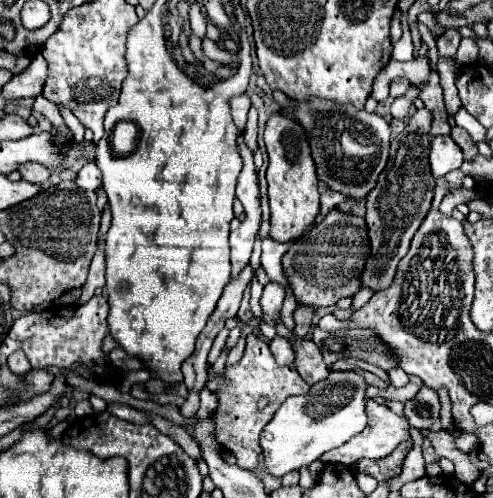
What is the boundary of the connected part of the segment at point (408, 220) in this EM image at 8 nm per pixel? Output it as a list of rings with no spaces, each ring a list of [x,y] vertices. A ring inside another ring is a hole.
[[[426,108],[416,110],[416,114],[406,124],[406,128],[392,140],[388,164],[380,172],[374,190],[368,194],[366,224],[368,224],[372,252],[366,260],[362,284],[374,290],[390,288],[400,258],[406,256],[412,236],[420,228],[422,218],[426,218],[426,212],[430,210],[430,202],[436,186],[436,180],[428,164],[428,152],[430,152],[428,148],[432,140],[430,124],[432,124],[430,110]]]

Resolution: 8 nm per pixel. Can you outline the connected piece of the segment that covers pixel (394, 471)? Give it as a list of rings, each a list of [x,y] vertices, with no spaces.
[[[400,444],[390,456],[382,458],[382,460],[370,460],[363,458],[357,462],[359,472],[374,476],[378,482],[398,476],[402,470],[402,460],[408,454],[408,444]]]

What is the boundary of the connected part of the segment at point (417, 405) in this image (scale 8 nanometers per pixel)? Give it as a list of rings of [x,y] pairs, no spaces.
[[[426,386],[418,390],[418,394],[406,402],[404,416],[408,418],[410,426],[422,430],[430,428],[440,418],[440,400],[438,394]]]

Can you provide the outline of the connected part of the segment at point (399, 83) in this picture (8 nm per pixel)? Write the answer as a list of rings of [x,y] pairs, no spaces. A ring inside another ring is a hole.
[[[394,78],[394,80],[390,82],[390,96],[392,96],[392,98],[398,98],[398,96],[402,96],[408,88],[410,88],[410,82],[408,82],[406,78]]]

